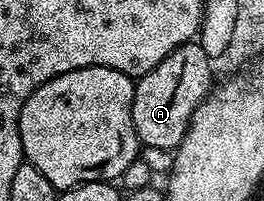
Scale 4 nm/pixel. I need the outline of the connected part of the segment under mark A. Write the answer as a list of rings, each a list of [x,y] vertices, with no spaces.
[[[192,41],[173,49],[161,65],[138,76],[133,97],[133,125],[144,148],[171,153],[181,145],[196,109],[211,92],[211,63],[212,56],[202,42]]]

